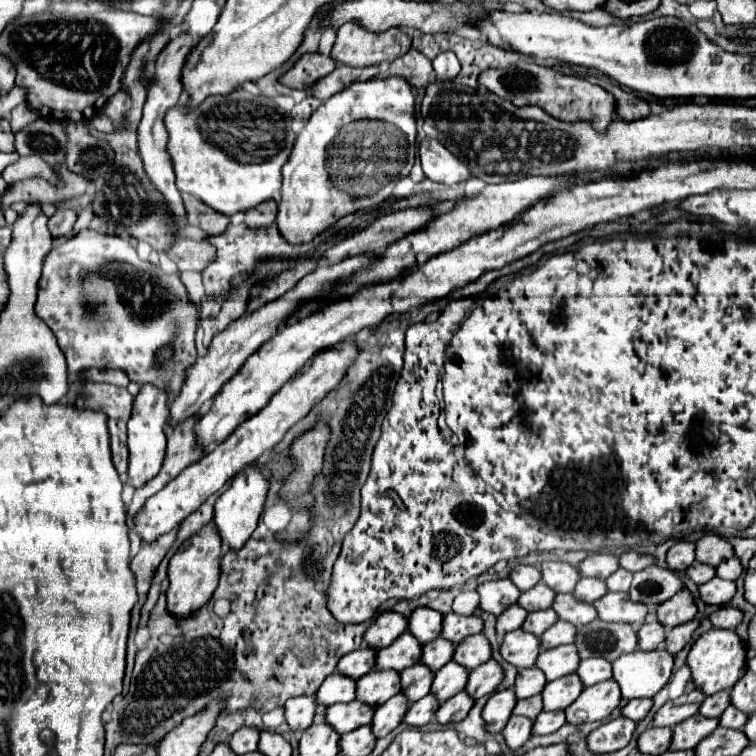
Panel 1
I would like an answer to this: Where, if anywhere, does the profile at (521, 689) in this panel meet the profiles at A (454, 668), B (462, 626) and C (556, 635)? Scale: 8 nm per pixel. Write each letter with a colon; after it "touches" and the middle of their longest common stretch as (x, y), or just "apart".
A: apart
B: apart
C: apart

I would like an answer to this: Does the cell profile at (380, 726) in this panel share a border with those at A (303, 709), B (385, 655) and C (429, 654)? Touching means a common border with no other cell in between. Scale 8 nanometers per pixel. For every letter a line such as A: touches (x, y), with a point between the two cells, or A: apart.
A: apart
B: apart
C: apart

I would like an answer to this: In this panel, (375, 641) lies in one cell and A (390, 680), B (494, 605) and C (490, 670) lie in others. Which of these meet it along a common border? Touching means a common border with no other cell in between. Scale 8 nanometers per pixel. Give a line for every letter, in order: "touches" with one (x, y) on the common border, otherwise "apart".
A: apart
B: apart
C: apart

